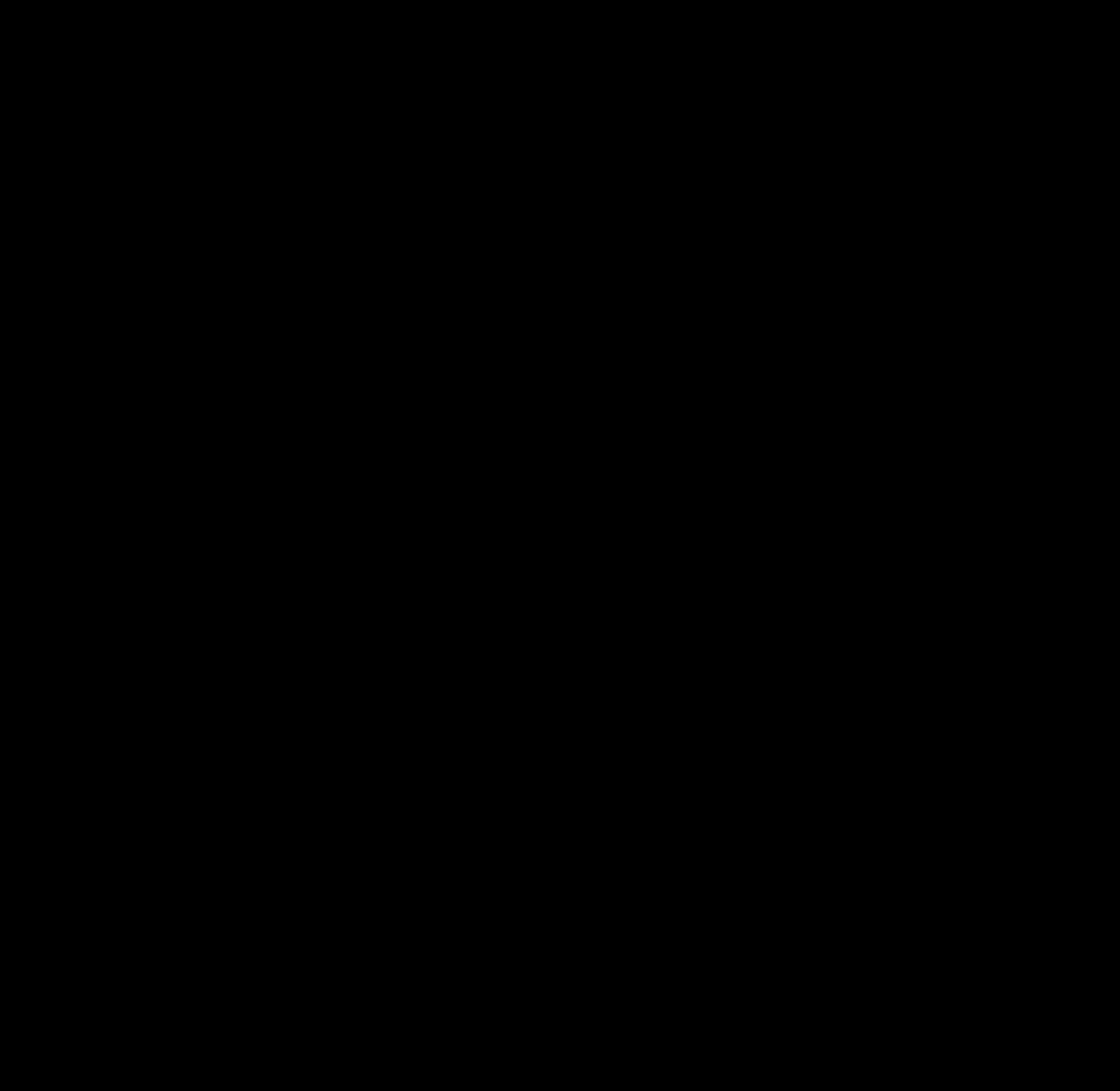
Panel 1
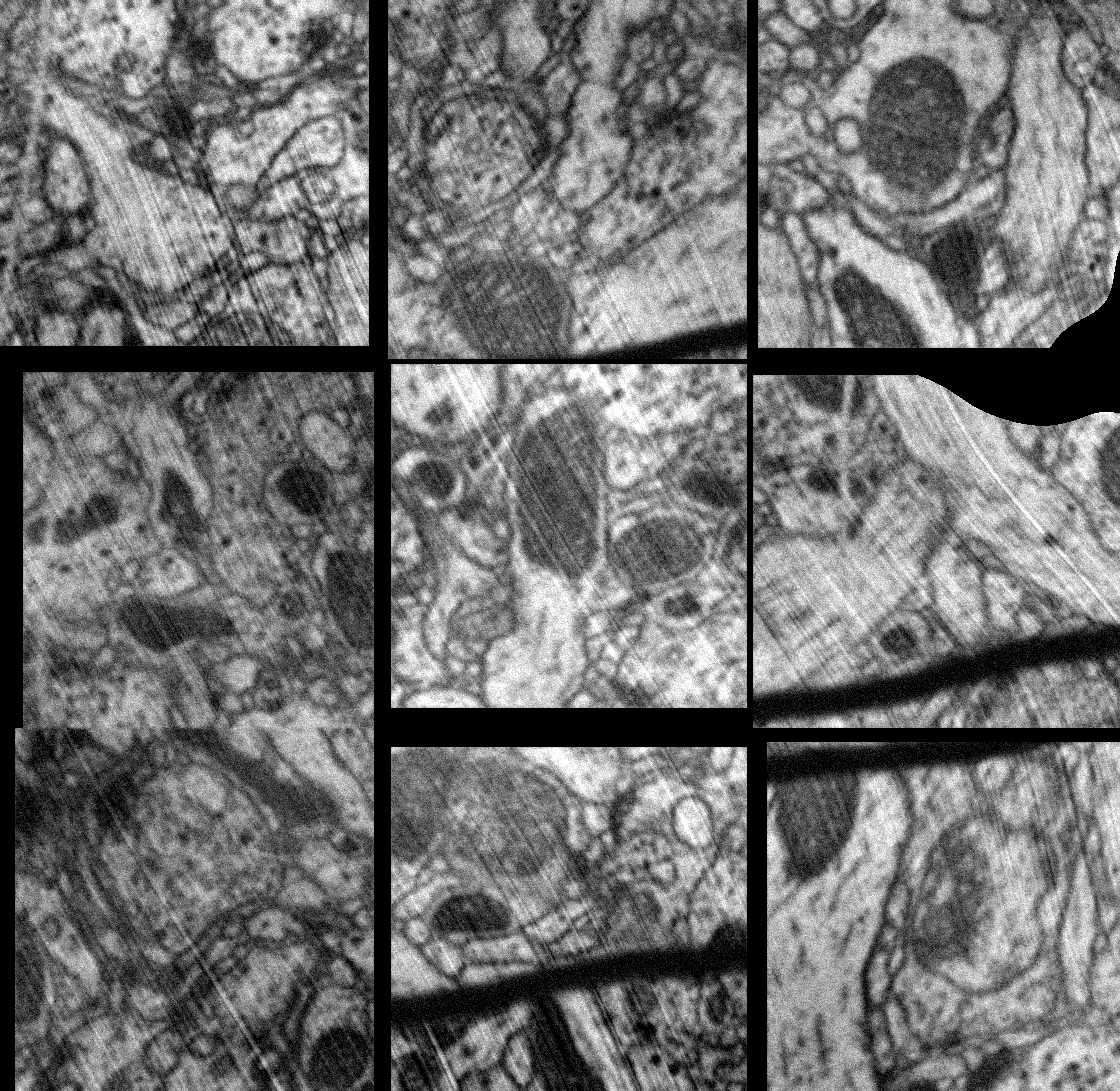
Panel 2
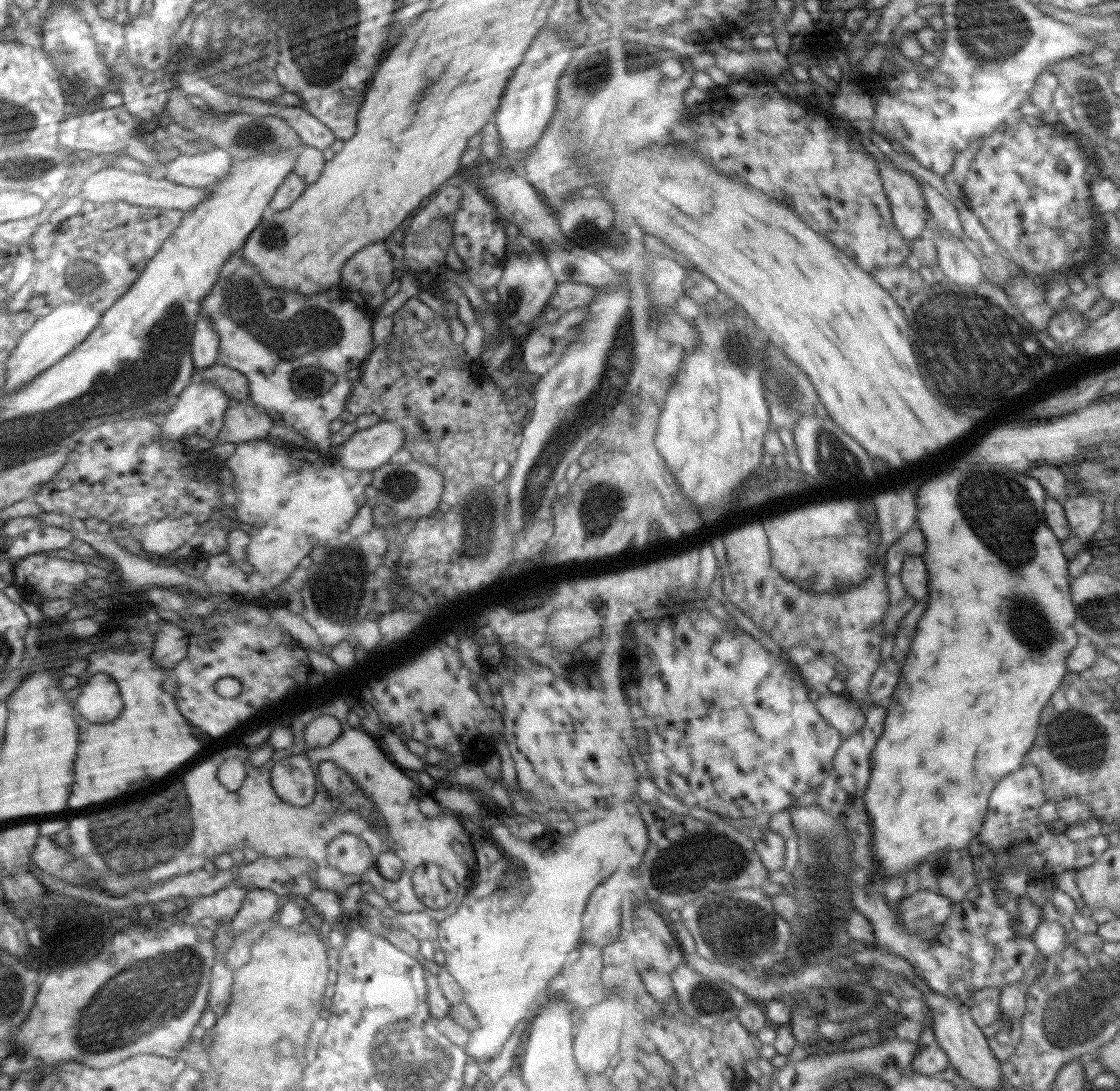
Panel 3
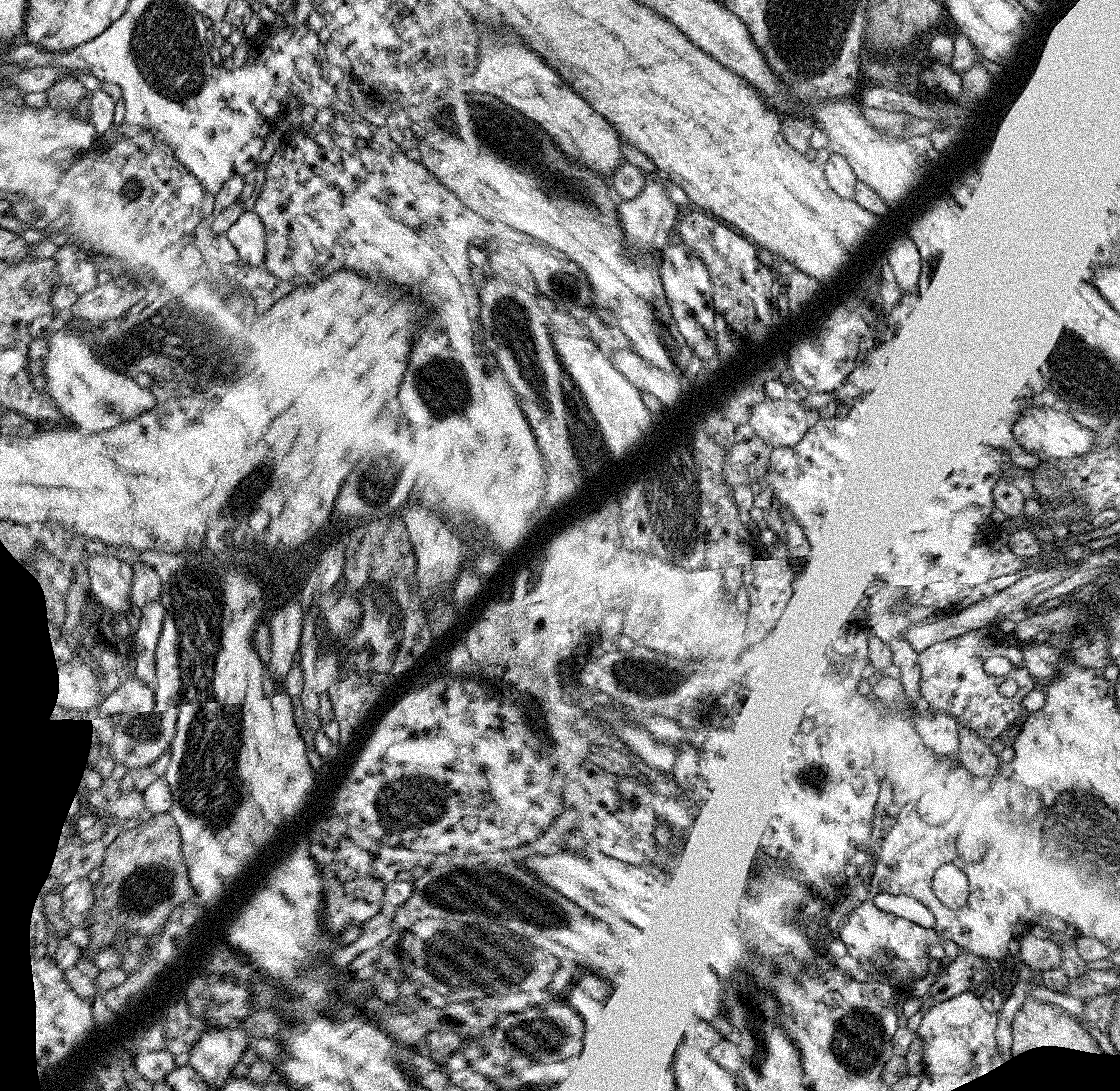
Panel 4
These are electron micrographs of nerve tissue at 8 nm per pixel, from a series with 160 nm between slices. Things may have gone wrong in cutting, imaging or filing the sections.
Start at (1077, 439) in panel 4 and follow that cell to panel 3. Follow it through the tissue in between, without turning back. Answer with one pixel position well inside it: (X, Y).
(197, 414)

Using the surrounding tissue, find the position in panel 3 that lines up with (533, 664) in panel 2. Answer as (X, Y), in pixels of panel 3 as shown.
(834, 1052)

